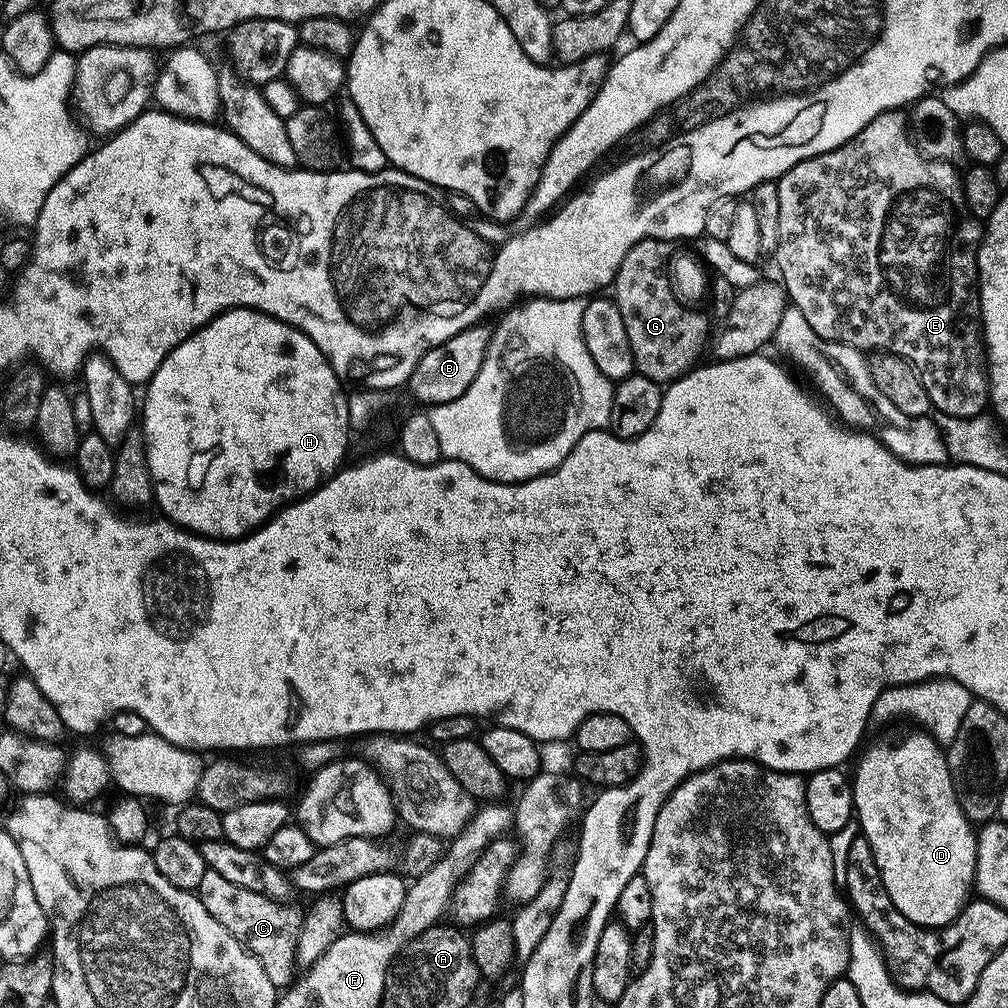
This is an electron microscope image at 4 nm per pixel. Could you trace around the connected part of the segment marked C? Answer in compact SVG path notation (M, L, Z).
M206 871L202 874L202 882L198 889L202 906L210 910L210 914L234 938L238 938L240 945L252 956L258 958L262 970L266 970L266 978L278 990L284 990L293 983L292 968L297 967L296 947L301 923L301 913L288 908L287 903L271 900L262 894L254 894L254 890L242 890L242 886L234 886L222 878L222 874Z

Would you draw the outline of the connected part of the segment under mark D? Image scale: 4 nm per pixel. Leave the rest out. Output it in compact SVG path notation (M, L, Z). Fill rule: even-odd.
M923 730L912 731L916 732L906 733L893 744L888 740L880 740L859 753L860 761L858 756L855 761L856 772L852 776L852 807L858 824L860 820L859 831L870 842L874 862L894 906L898 906L898 910L906 914L910 922L919 924L921 928L943 930L951 920L958 918L973 895L977 833L956 797L948 757L941 741Z

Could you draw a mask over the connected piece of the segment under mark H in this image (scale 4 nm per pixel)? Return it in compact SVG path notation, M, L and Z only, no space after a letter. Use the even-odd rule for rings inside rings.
M232 308L215 316L209 324L186 338L168 355L152 375L146 385L148 393L142 396L142 418L144 414L144 445L146 458L150 466L152 495L155 507L160 507L165 517L173 524L188 529L198 536L208 536L212 540L239 540L241 536L255 532L261 524L270 520L281 508L293 503L297 497L303 498L336 475L345 463L344 455L348 452L348 392L337 376L330 362L294 326L267 316L264 312L255 312L252 308Z

